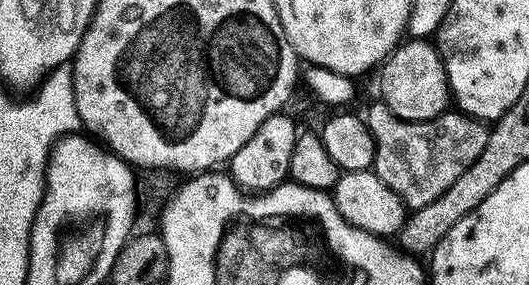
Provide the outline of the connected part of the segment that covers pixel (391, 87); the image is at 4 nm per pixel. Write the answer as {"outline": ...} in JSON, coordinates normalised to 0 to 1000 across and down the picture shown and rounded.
{"outline":[[[775,137],[760,151],[728,211],[718,253],[718,347],[750,418],[767,421],[773,435],[790,435],[839,407],[851,389],[849,277],[841,260],[841,214],[836,211],[824,151],[809,137]]]}

